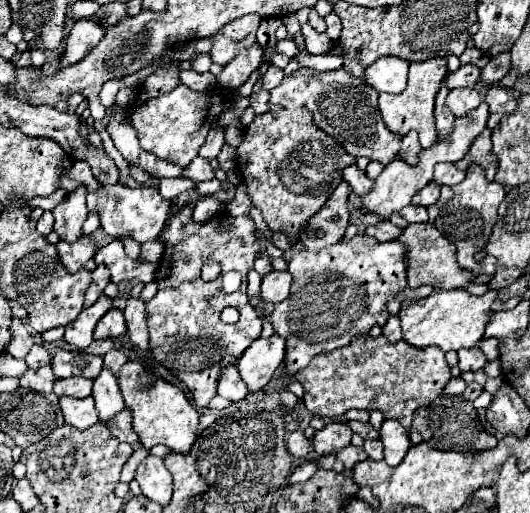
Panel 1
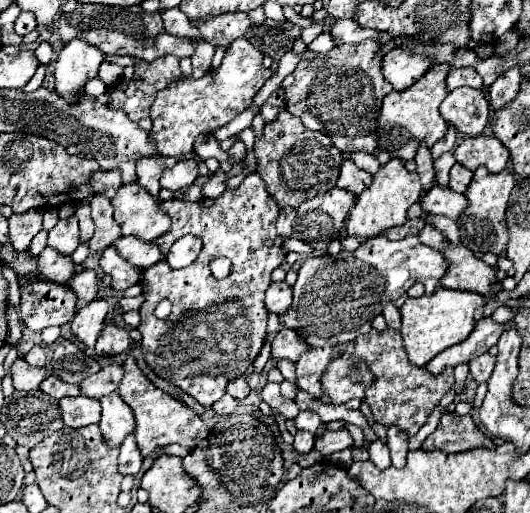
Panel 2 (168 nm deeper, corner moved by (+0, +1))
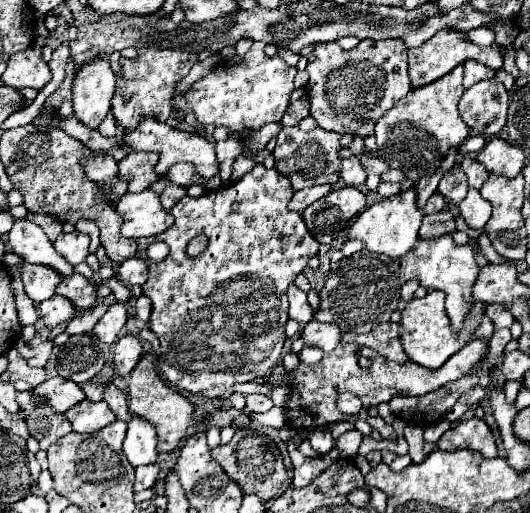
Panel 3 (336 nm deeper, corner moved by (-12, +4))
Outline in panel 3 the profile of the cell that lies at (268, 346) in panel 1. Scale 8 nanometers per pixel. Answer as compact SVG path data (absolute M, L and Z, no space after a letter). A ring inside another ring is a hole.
M312 320L306 324L302 336L304 336L306 344L316 344L324 352L332 352L340 344L342 332L336 324L322 324L322 322Z

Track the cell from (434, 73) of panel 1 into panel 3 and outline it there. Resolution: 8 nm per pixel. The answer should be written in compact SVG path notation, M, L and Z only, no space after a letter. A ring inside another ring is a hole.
M456 66L448 76L410 90L404 100L398 100L376 124L376 142L380 158L396 170L402 170L408 180L420 180L440 168L442 158L450 148L458 148L468 136L470 128L458 114L458 100L464 94L462 88L462 66Z

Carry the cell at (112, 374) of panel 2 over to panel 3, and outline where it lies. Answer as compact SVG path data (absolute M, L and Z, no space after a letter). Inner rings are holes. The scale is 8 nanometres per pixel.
M88 382L82 386L84 394L86 394L86 400L90 402L98 402L102 400L102 392L104 392L104 386L102 384L96 384L96 382Z

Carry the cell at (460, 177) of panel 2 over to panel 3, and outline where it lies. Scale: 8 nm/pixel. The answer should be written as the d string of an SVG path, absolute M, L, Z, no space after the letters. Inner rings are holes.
M464 158L460 166L462 166L462 170L464 170L466 176L468 176L468 184L470 184L472 188L476 188L476 190L480 190L482 184L486 182L486 178L490 176L488 170L486 170L480 162L476 162L476 160L472 160L472 158Z

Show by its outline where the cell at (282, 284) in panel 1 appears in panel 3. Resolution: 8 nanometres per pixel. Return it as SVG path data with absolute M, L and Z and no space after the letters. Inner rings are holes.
M298 286L288 288L288 300L290 300L290 318L298 320L300 324L308 324L314 318L314 310L310 308L306 294Z

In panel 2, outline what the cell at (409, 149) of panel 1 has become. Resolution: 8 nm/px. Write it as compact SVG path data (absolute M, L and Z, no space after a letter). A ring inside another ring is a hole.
M420 143L414 161L416 161L416 171L420 175L420 183L428 191L436 181L436 171L432 167L432 155L430 155L430 149L426 147L426 143Z

